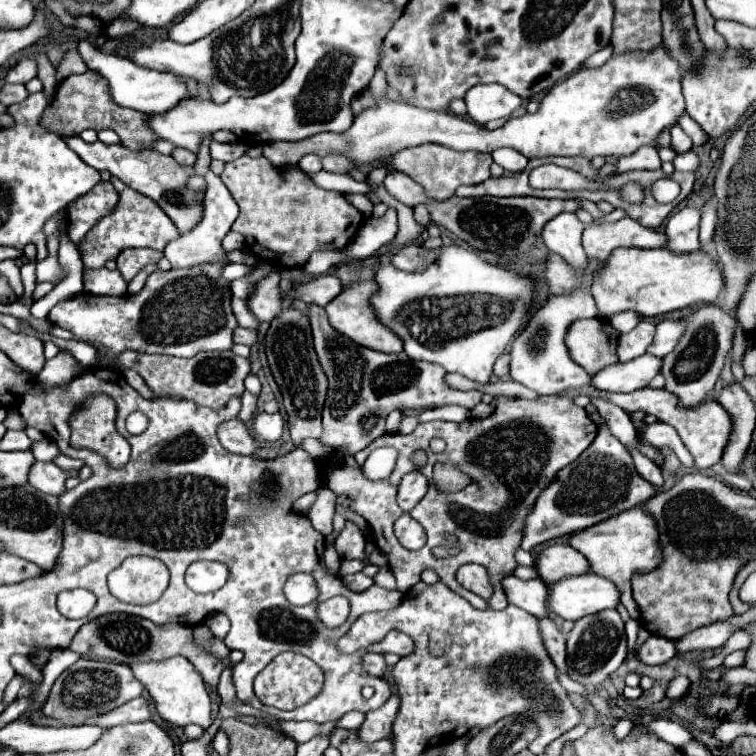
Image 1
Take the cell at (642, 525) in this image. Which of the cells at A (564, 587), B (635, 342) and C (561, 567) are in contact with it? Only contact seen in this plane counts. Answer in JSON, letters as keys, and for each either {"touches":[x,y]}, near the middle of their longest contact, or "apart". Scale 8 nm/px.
{"A":{"touches":[610,581]},"B":"apart","C":{"touches":[581,554]}}

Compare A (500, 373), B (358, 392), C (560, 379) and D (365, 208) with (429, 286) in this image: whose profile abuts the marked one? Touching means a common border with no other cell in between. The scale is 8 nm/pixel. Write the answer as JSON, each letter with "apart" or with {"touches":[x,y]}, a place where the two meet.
{"A":{"touches":[494,364]},"B":{"touches":[424,361]},"C":{"touches":[517,333]},"D":"apart"}

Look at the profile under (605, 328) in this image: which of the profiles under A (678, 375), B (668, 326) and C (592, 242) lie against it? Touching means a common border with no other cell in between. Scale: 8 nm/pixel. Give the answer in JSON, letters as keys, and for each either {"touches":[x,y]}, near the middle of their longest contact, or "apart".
{"A":"apart","B":"apart","C":"apart"}

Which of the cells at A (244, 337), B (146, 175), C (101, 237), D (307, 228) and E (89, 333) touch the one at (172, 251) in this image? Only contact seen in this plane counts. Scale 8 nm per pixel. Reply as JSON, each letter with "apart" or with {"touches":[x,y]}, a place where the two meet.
{"A":"apart","B":{"touches":[197,223]},"C":{"touches":[168,242]},"D":{"touches":[232,197]},"E":{"touches":[197,265]}}

